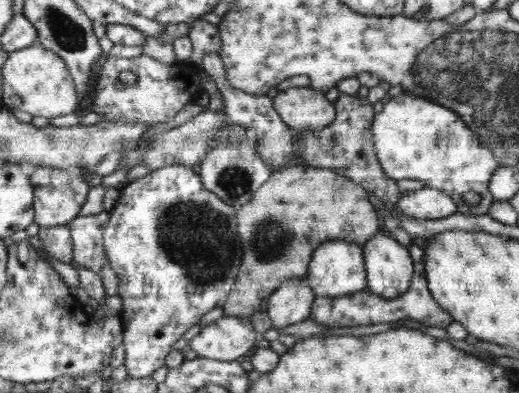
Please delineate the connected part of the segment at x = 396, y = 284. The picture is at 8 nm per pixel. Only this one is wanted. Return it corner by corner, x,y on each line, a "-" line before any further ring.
384,231
370,237
362,247
367,288
385,299
404,294
414,274
408,248

